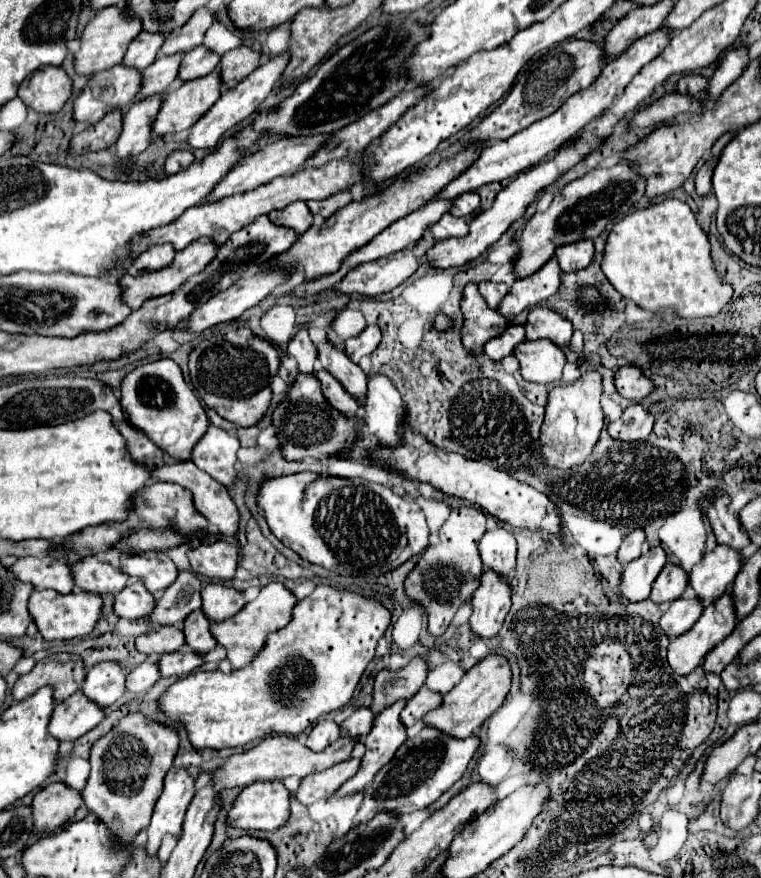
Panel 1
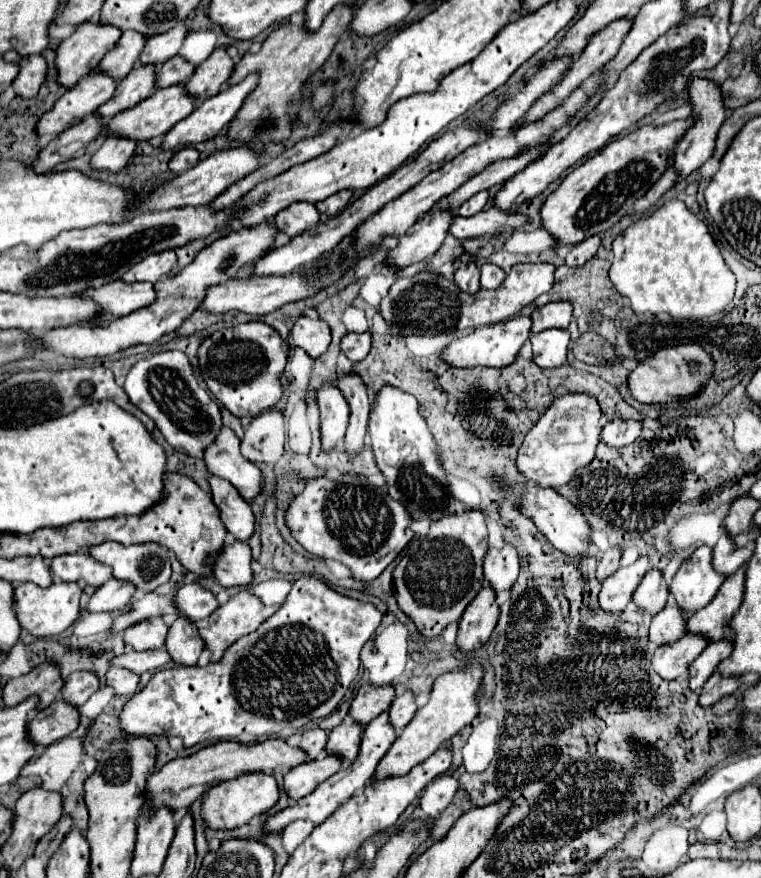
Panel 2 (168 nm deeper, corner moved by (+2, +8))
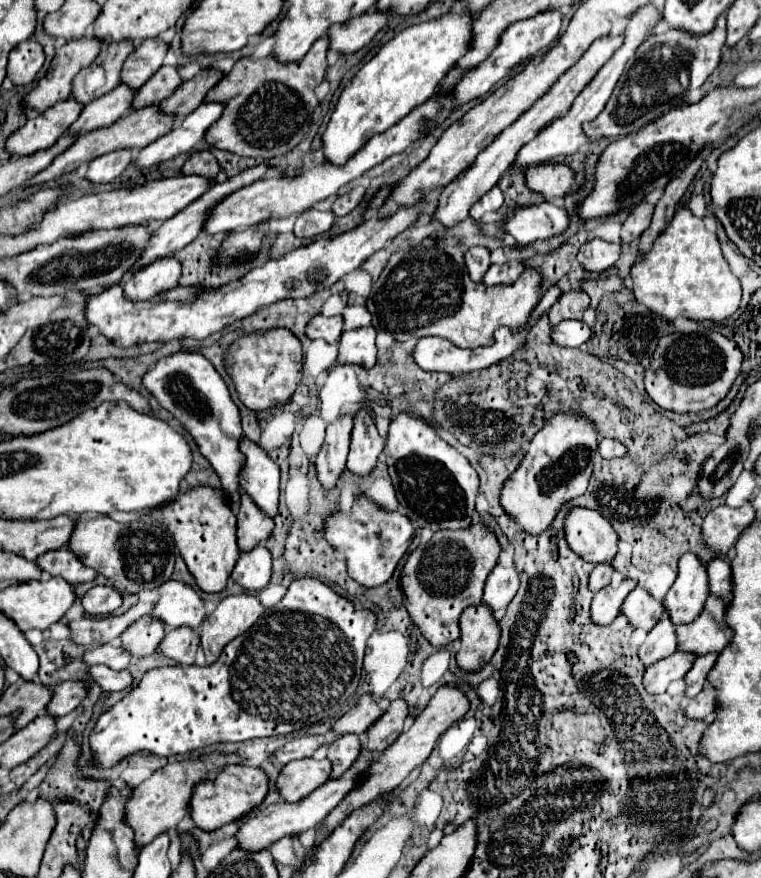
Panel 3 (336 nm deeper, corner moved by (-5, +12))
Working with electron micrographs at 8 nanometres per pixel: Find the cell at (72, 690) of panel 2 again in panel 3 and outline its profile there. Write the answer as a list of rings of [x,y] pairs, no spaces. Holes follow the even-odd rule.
[[[63,682],[51,688],[51,692],[53,696],[51,696],[51,702],[47,704],[47,714],[53,718],[61,718],[79,706],[79,702],[87,694],[87,688],[85,684],[79,684],[79,682]]]

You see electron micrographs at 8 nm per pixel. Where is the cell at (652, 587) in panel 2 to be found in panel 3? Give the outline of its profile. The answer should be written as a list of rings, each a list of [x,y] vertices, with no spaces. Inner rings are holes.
[[[635,588],[621,604],[621,614],[627,616],[629,624],[633,628],[643,628],[647,632],[659,622],[663,612],[665,612],[665,608],[663,608],[661,600],[655,600],[643,588]]]

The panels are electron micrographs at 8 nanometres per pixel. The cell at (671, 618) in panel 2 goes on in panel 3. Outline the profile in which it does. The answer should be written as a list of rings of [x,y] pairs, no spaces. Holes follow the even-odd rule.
[[[663,616],[657,626],[647,634],[645,642],[639,648],[639,660],[643,662],[645,668],[651,664],[671,656],[677,650],[677,636],[675,636],[675,626],[667,616]]]

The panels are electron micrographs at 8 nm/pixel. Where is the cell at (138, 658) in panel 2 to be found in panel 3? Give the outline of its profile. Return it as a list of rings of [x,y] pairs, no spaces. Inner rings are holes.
[[[103,644],[99,648],[91,648],[91,650],[85,650],[83,654],[83,662],[87,666],[93,666],[93,664],[105,664],[109,668],[115,668],[115,670],[123,670],[129,666],[129,660],[131,660],[131,654],[123,648],[115,648],[111,644]]]

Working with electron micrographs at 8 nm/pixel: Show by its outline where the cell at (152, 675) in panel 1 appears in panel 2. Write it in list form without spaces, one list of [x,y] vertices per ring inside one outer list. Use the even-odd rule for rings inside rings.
[[[110,668],[106,674],[106,684],[116,690],[116,694],[134,694],[138,688],[140,676],[128,672],[126,668]]]

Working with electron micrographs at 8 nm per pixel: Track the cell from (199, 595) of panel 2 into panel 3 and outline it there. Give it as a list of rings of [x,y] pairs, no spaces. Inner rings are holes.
[[[169,580],[159,588],[159,600],[155,602],[153,616],[169,628],[199,628],[205,618],[205,604],[195,590],[183,582]]]

